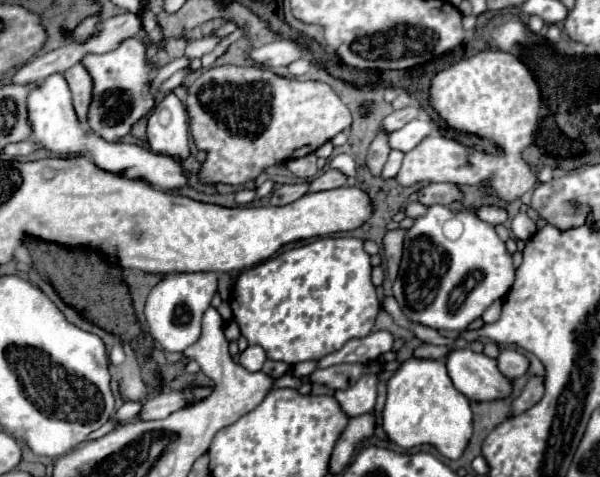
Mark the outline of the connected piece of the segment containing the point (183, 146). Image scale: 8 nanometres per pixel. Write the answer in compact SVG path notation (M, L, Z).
M169 93L149 115L147 141L153 153L169 155L177 161L189 157L187 111L175 93Z

